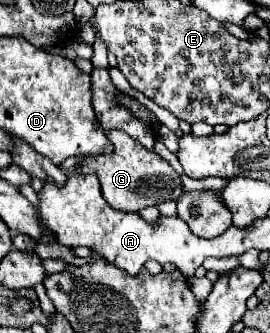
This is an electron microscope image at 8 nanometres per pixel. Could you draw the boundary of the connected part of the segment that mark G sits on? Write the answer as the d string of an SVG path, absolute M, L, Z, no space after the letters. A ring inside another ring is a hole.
M109 130L107 138L113 142L115 152L87 158L79 174L97 174L101 182L101 192L111 208L121 212L139 212L141 208L157 206L165 200L177 200L183 194L181 176L155 150L143 148L139 142L135 142L121 130Z

